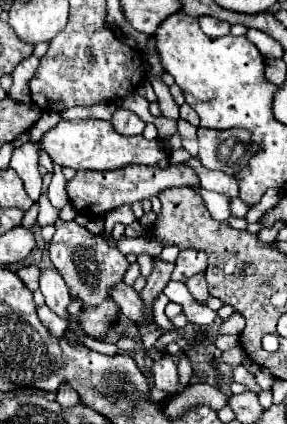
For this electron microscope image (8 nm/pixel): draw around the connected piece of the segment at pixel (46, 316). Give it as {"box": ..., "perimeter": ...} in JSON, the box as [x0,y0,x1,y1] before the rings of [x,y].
{"box":[37,306,67,338],"perimeter":[[[39,306],[39,308],[37,308],[37,316],[39,316],[39,320],[43,322],[43,326],[49,330],[49,334],[53,334],[55,338],[65,334],[65,330],[67,330],[67,320],[55,316],[47,306]]]}

